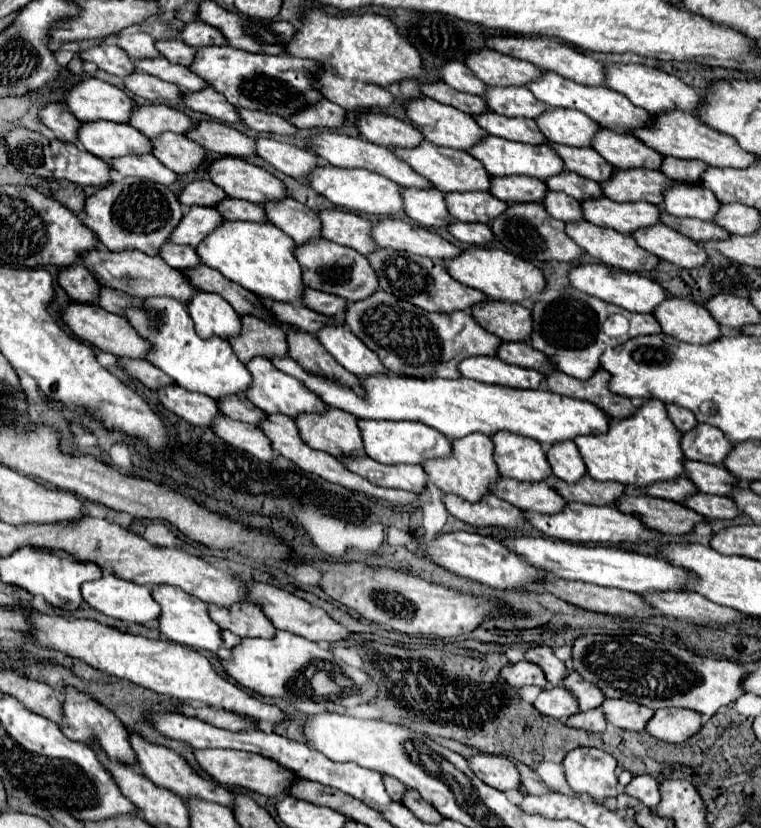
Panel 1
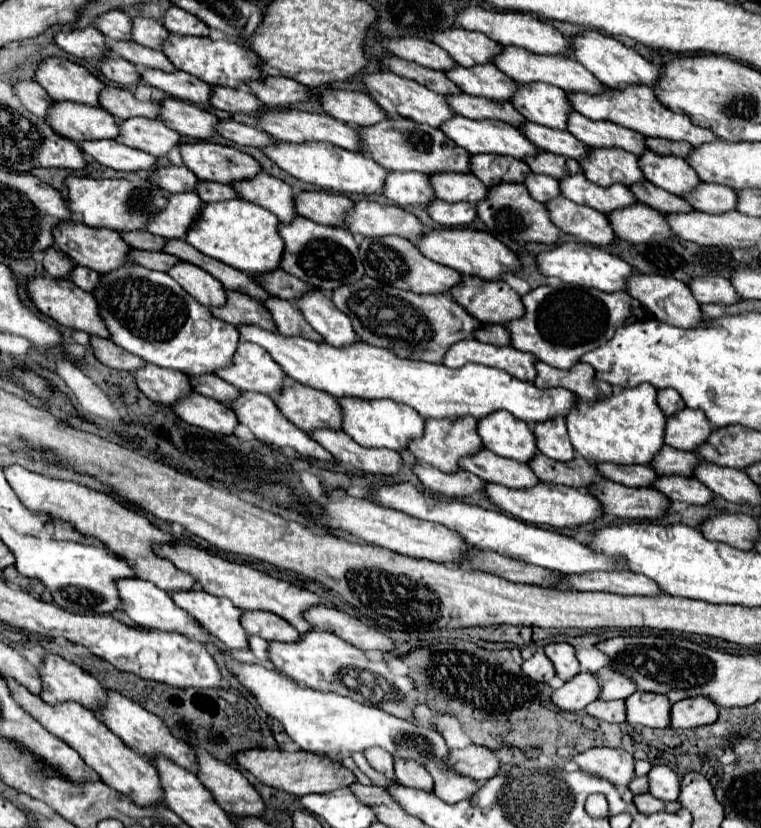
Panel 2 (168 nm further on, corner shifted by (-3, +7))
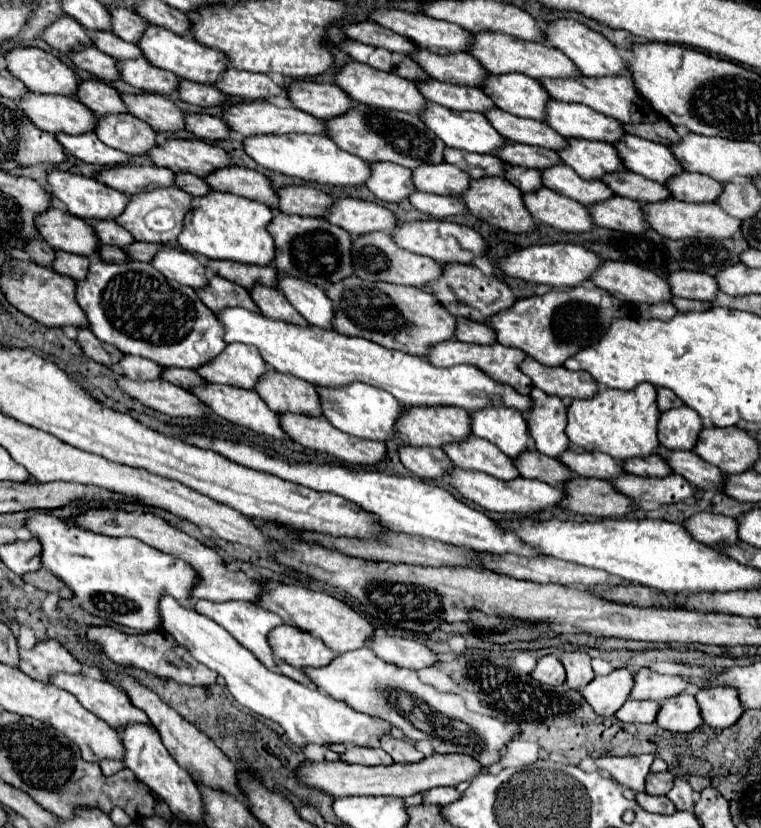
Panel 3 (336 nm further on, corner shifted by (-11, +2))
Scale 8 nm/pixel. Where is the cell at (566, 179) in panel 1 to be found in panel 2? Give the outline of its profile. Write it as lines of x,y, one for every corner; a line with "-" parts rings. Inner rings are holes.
543,151
539,155
539,159
525,159
525,163
531,167
533,173
541,173
541,175
549,175
553,179
563,179
565,175
579,175
583,173
581,165
575,159
569,157
559,157
559,155
551,155
547,151

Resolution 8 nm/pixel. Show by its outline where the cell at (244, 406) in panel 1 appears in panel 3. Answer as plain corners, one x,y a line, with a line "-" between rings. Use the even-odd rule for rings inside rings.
163,368
161,370
163,380
181,386
181,388
191,388
191,386
199,386
203,384
203,378
197,376
195,370
185,370
185,368

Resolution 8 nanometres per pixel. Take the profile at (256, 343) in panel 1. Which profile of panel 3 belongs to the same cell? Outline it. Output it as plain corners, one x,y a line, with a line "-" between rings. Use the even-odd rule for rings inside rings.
211,276
207,286
195,290
195,294
215,314
223,308
237,308
237,306
257,312
255,302
251,300
249,292
239,284
231,284
229,280
223,280
221,276

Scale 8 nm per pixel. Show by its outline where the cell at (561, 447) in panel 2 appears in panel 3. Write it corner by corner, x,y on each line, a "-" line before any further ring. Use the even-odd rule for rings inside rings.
533,388
529,392
529,398
533,400
533,404
527,412
527,428
531,438
535,440
535,448
541,454
555,458
559,456
559,452
563,452
563,448
569,446
569,440
565,436
567,408
561,398
549,396
539,388

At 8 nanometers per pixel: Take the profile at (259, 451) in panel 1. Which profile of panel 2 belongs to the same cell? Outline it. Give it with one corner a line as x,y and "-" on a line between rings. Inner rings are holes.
199,393
191,395
191,399
187,399
187,403
175,403
175,407
171,407
183,421
197,425
201,429
207,429
211,433
223,433
223,435
233,435
235,427
239,425
235,413
213,399
207,399

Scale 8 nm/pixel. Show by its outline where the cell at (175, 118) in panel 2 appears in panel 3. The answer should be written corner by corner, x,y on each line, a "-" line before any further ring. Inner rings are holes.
121,94
127,112
147,122
153,130
185,130
185,114
169,100
159,94

